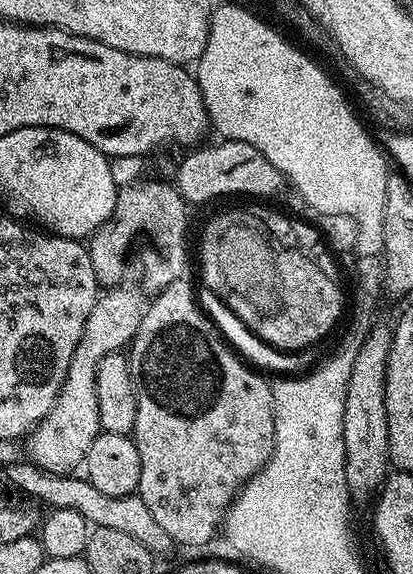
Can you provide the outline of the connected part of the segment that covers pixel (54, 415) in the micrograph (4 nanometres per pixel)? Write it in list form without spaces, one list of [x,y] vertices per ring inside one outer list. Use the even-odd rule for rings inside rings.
[[[126,284],[107,289],[105,292],[99,293],[92,312],[88,312],[88,324],[84,324],[80,344],[76,346],[72,364],[68,366],[68,376],[56,396],[56,404],[50,409],[46,419],[30,431],[25,439],[26,446],[24,442],[25,453],[26,450],[30,453],[29,461],[37,465],[39,469],[53,475],[69,475],[71,472],[77,471],[74,470],[77,466],[79,469],[85,463],[88,448],[92,448],[92,440],[96,440],[96,436],[102,430],[100,408],[96,404],[96,368],[100,368],[100,360],[104,360],[104,356],[125,351],[133,342],[142,323],[144,301],[142,302],[141,296],[143,297],[143,295],[137,289],[135,290]]]

